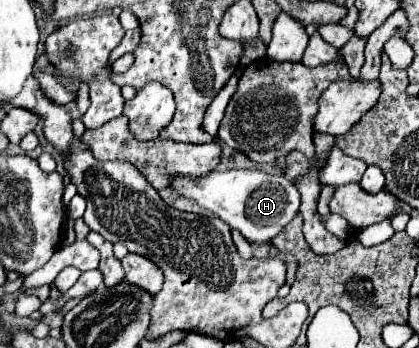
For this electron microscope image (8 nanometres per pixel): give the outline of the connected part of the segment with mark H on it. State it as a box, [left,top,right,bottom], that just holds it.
[170,170,300,242]

